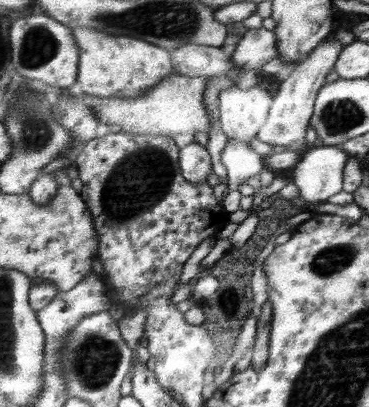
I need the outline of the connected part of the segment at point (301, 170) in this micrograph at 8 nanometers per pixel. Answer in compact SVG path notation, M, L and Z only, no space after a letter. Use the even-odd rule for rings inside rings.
M340 146L311 147L294 165L293 180L306 202L327 202L342 191L344 169L349 158Z

